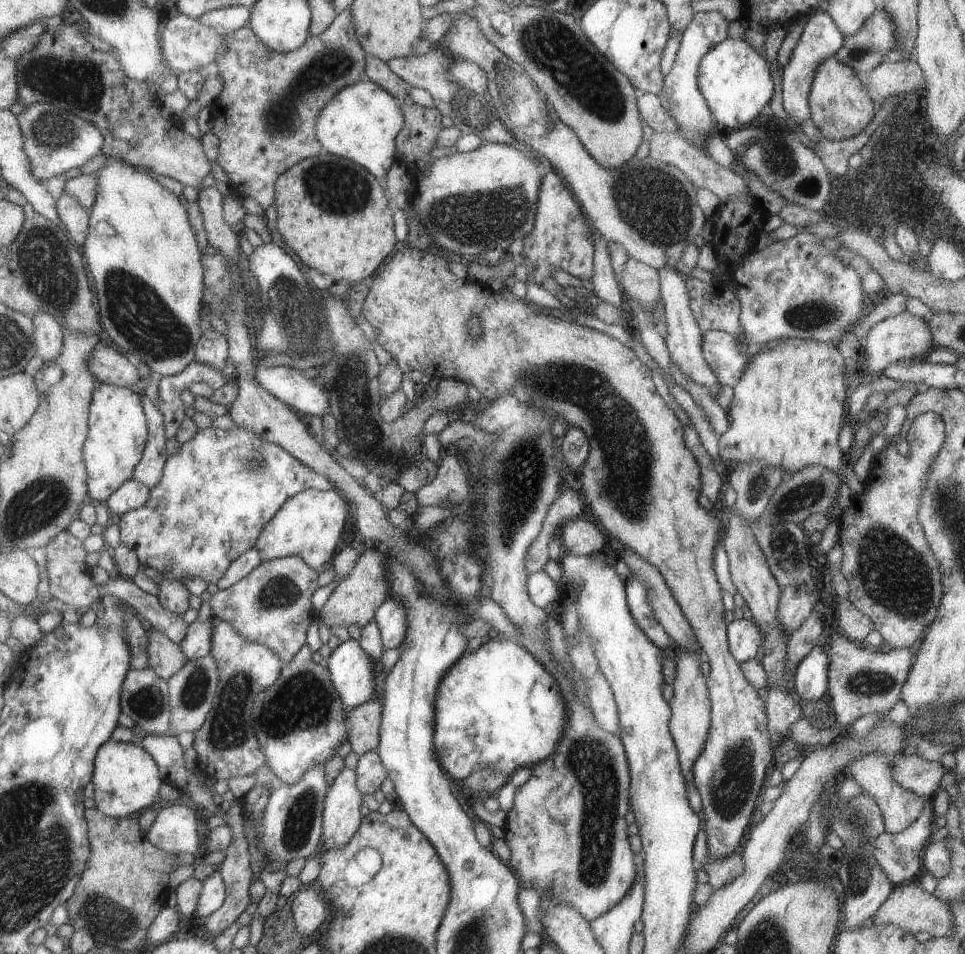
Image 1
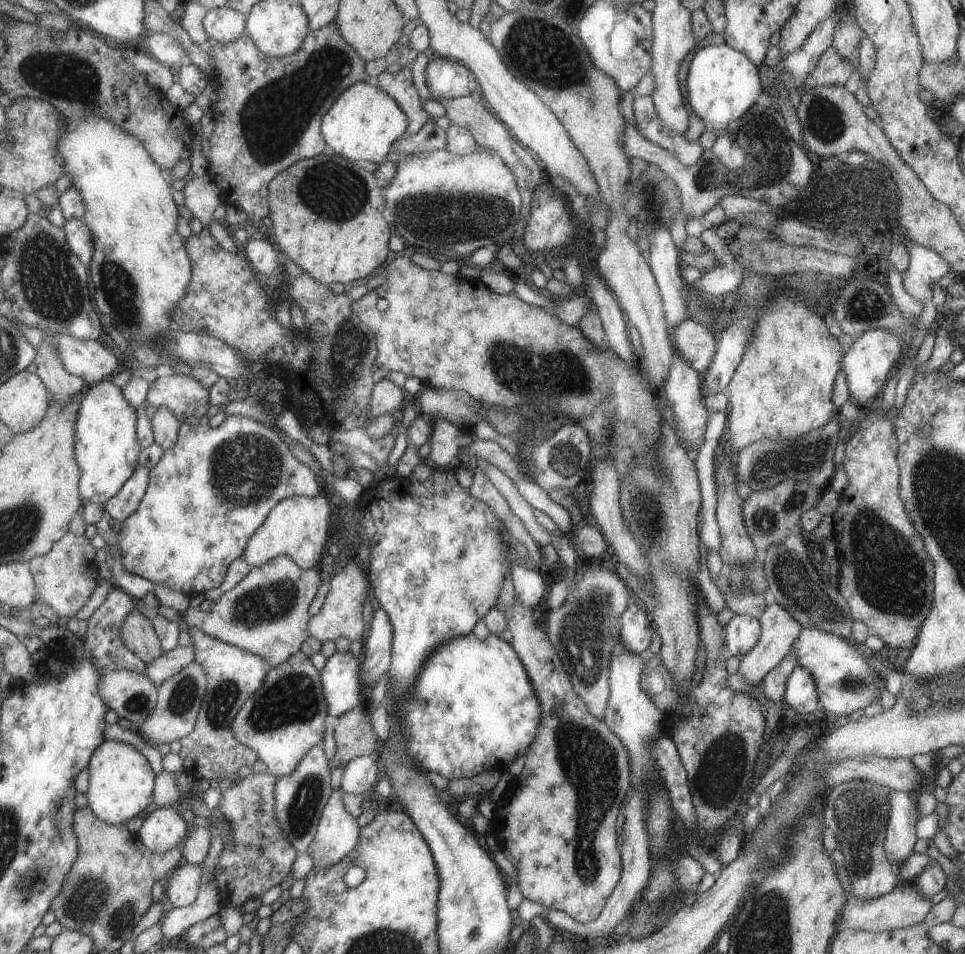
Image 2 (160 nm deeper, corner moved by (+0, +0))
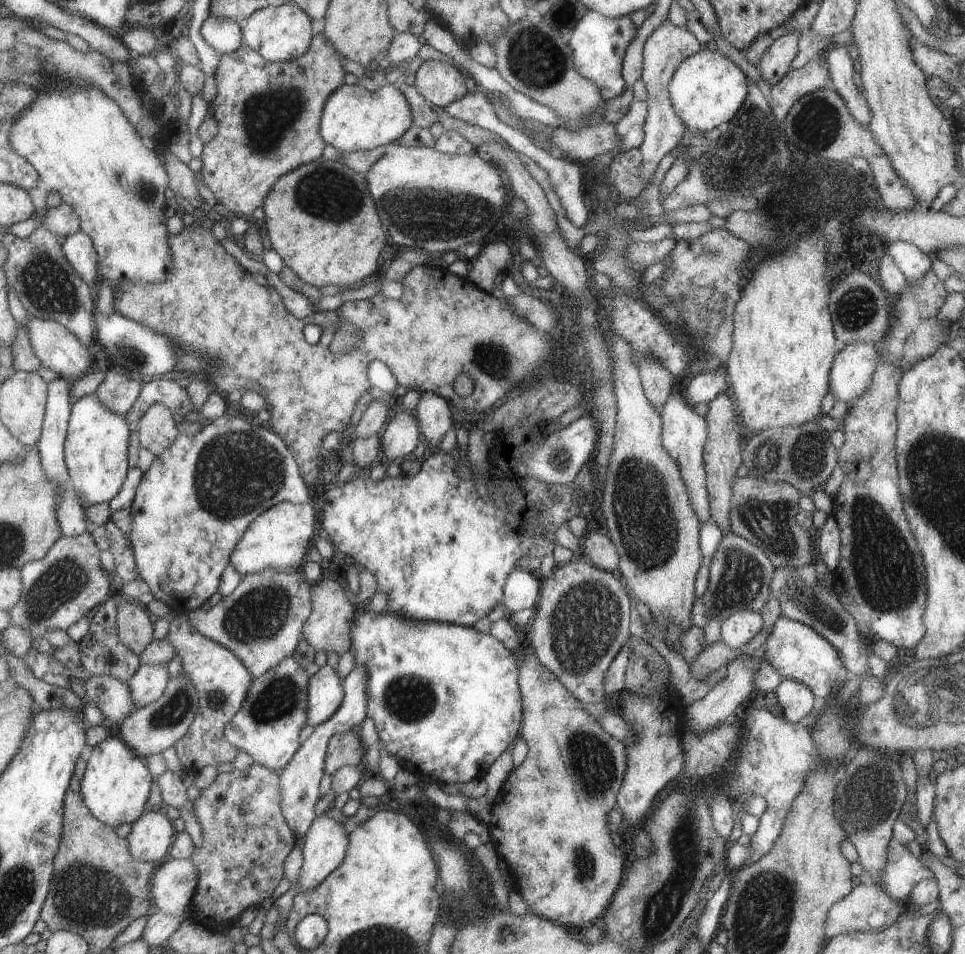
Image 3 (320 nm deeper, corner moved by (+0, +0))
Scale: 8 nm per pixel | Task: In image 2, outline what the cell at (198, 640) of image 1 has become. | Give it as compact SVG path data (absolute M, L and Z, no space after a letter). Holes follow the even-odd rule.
M193 644L187 646L177 646L169 652L164 652L153 662L149 662L145 666L145 678L149 678L151 684L159 687L163 680L167 680L184 668L187 664L190 664L195 660L195 650L193 650Z

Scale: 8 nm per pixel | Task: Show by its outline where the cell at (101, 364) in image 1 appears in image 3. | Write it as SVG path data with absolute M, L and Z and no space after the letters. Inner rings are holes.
M30 316L27 322L23 322L23 327L27 330L29 342L33 350L33 355L39 359L41 365L53 371L62 378L75 380L77 377L83 376L87 371L91 371L91 363L96 353L83 346L69 330L62 328L53 320L39 320Z

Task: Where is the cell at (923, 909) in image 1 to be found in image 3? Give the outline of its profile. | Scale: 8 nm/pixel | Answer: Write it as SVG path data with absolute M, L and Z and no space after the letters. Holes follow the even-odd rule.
M861 883L859 886L853 887L845 898L837 900L837 903L829 908L827 920L825 920L825 937L829 938L852 931L868 932L885 930L893 922L897 922L897 918L910 908L908 901L895 902L895 900L891 900L887 896L887 892L878 888L876 884L866 886Z

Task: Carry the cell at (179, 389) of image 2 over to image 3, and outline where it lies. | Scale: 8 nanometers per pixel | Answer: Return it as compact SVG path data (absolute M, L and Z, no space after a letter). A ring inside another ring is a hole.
M153 377L144 380L140 389L138 400L127 408L125 412L125 422L129 428L129 450L127 450L127 462L129 467L137 466L137 450L140 446L139 440L139 423L141 415L149 409L151 404L163 404L173 413L185 415L187 412L195 411L186 388L181 388L172 380L164 380L163 378Z

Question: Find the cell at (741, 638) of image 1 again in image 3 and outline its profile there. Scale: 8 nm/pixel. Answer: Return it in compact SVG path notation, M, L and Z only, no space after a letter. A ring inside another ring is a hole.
M741 610L731 614L721 625L721 641L731 649L739 649L763 628L760 612Z

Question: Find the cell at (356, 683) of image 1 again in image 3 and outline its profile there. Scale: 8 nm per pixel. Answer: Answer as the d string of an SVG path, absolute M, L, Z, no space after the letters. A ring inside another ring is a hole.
M328 664L322 666L307 682L307 725L316 726L333 716L339 704L343 702L343 680L337 676L337 670Z

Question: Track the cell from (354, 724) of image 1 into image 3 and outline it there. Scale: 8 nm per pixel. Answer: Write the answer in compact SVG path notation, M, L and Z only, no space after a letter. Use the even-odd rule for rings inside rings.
M358 729L333 734L326 747L323 773L331 777L339 768L361 765L362 760L363 744Z

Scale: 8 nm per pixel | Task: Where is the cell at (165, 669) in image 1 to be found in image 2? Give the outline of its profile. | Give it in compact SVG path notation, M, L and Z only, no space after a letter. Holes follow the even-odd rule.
M137 607L125 616L119 634L125 647L129 648L145 665L157 660L164 653L151 624Z

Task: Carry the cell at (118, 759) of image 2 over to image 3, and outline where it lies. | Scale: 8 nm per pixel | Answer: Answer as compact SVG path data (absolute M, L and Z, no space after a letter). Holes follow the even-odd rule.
M116 735L105 738L93 746L80 779L79 795L91 815L109 827L133 824L147 808L146 802L153 780L146 763Z

